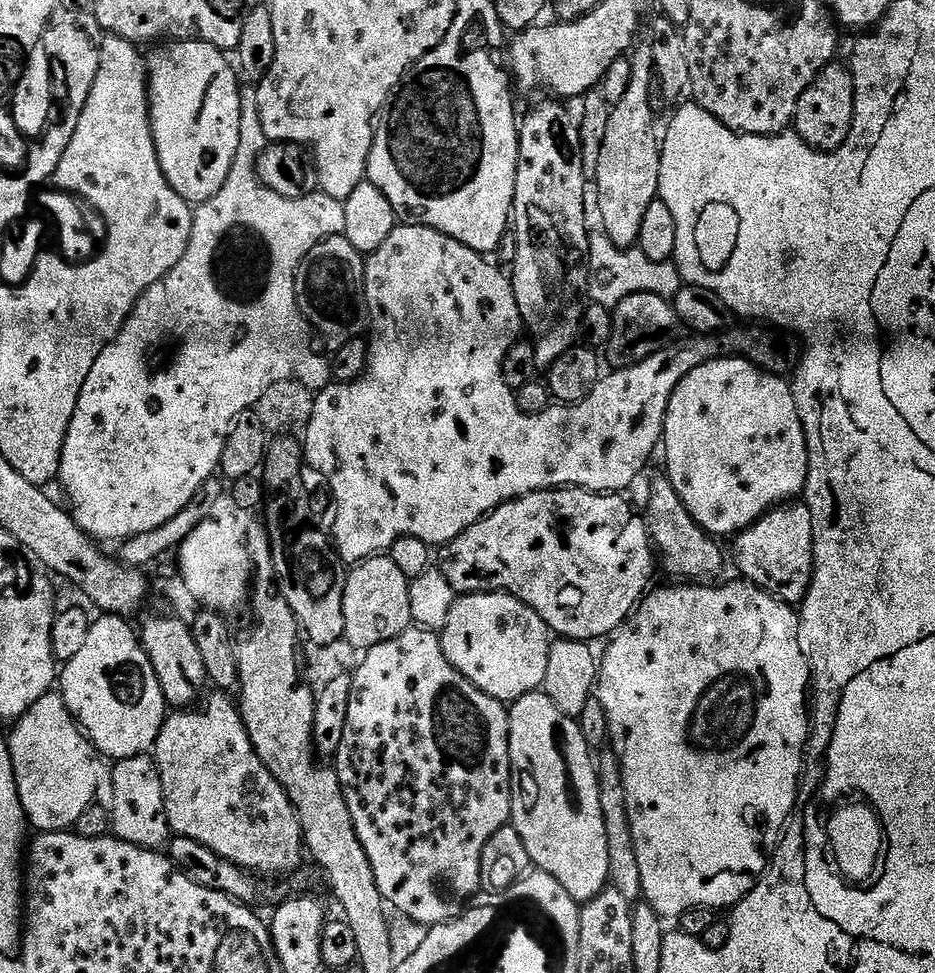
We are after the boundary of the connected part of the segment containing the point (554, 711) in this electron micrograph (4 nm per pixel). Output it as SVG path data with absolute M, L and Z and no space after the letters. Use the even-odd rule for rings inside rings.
M537 690L511 705L508 745L512 763L510 824L518 830L529 861L550 878L558 878L570 898L578 902L594 898L609 887L610 857L599 801L598 768L579 723L562 714L545 692Z

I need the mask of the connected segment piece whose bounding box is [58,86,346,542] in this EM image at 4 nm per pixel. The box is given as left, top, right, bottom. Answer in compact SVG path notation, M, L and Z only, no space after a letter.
M252 86L241 87L240 90L240 137L238 138L238 154L234 154L234 162L230 166L230 174L226 178L226 182L222 186L222 190L218 190L218 194L214 194L214 198L210 198L205 204L199 205L195 209L192 218L192 233L190 234L190 246L186 246L186 254L182 254L182 258L178 262L178 266L174 266L174 270L170 270L170 274L166 274L160 279L158 284L150 286L144 291L140 301L132 309L132 313L128 315L128 320L124 324L124 329L121 330L114 339L102 350L102 354L98 354L98 362L94 362L94 370L90 370L90 374L86 378L86 382L82 386L82 394L78 394L78 406L74 406L74 418L70 418L70 430L66 434L66 442L64 443L64 453L60 459L60 475L59 483L68 484L72 480L72 485L69 486L68 492L72 495L72 504L70 503L70 511L72 517L76 520L78 527L90 537L97 541L105 542L104 540L116 540L115 542L123 542L129 540L134 534L146 534L146 530L158 530L158 526L162 526L162 522L170 522L170 518L174 518L174 514L178 514L178 510L182 510L194 498L194 494L198 494L198 490L206 481L213 479L217 475L220 467L220 459L222 458L222 450L226 446L226 438L232 429L234 418L238 418L238 414L252 410L262 394L269 390L276 382L283 380L291 380L297 375L296 371L303 366L308 360L308 332L310 333L310 325L300 312L298 306L298 298L296 297L296 275L300 269L300 263L306 258L306 254L310 254L310 250L314 250L314 246L322 240L328 240L332 236L343 236L346 230L346 210L344 209L344 201L335 200L326 195L325 192L317 190L312 196L306 198L282 198L282 194L274 194L274 190L270 190L258 178L256 173L256 162L260 159L263 152L269 146L268 135L266 130L262 130L262 114L258 114L258 102L256 101L256 90Z

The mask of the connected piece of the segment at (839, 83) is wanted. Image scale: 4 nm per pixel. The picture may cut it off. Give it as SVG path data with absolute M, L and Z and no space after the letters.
M840 62L826 65L798 102L794 121L796 135L818 152L836 151L844 145L852 129L855 101L856 84L852 80L851 71L845 65L843 68Z

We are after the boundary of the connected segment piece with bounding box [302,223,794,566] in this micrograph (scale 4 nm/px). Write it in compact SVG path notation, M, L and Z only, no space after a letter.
M401 223L396 229L390 234L390 238L386 238L386 242L382 242L382 246L378 246L378 250L371 253L367 257L366 263L364 265L364 303L366 305L366 316L370 321L370 332L372 328L372 340L367 341L368 346L368 367L364 370L364 375L358 377L356 380L350 380L347 382L332 382L329 383L327 388L321 388L315 393L315 400L313 402L313 413L310 414L310 418L307 424L303 425L302 432L302 447L304 449L304 458L309 469L312 468L316 472L321 472L322 475L328 479L328 484L332 487L332 496L336 499L336 521L333 522L332 528L330 527L330 535L336 545L336 554L340 557L341 561L345 565L355 566L362 560L369 560L371 556L377 554L384 554L389 551L398 538L403 536L409 536L410 538L418 538L422 542L426 542L429 546L443 546L449 544L454 538L458 538L458 534L462 534L471 524L476 524L483 518L492 512L495 508L499 508L500 505L504 504L508 500L516 500L520 496L528 496L531 492L546 492L553 488L587 488L590 492L602 492L605 494L620 494L625 490L623 488L628 488L636 480L636 475L643 470L648 464L648 459L652 456L652 451L659 449L662 444L662 437L664 434L664 419L668 413L668 403L670 398L674 394L674 390L678 386L678 382L682 382L682 378L686 378L686 374L690 374L690 370L694 370L698 366L702 366L706 362L711 360L719 360L722 356L743 356L745 360L748 360L751 364L757 364L760 369L764 372L771 372L773 376L783 376L787 377L789 373L793 371L794 360L788 357L788 352L771 336L768 332L763 332L760 326L744 326L748 328L736 328L736 326L729 327L727 330L717 334L717 335L689 335L689 340L677 339L675 342L668 344L658 350L656 353L651 354L650 357L646 358L645 361L638 362L637 365L632 365L629 368L618 368L609 371L596 385L594 390L590 390L590 394L582 402L577 404L561 404L557 403L555 406L547 408L542 414L526 414L518 406L516 401L516 393L514 389L509 386L504 377L504 359L506 354L513 348L514 345L521 339L520 331L523 333L525 331L526 325L523 318L520 316L520 311L518 310L518 302L514 298L514 290L512 289L511 279L507 275L504 276L491 264L491 259L485 258L481 253L470 250L462 242L458 242L454 238L450 238L446 234L442 234L438 230L433 228L427 228L421 224L406 224Z

